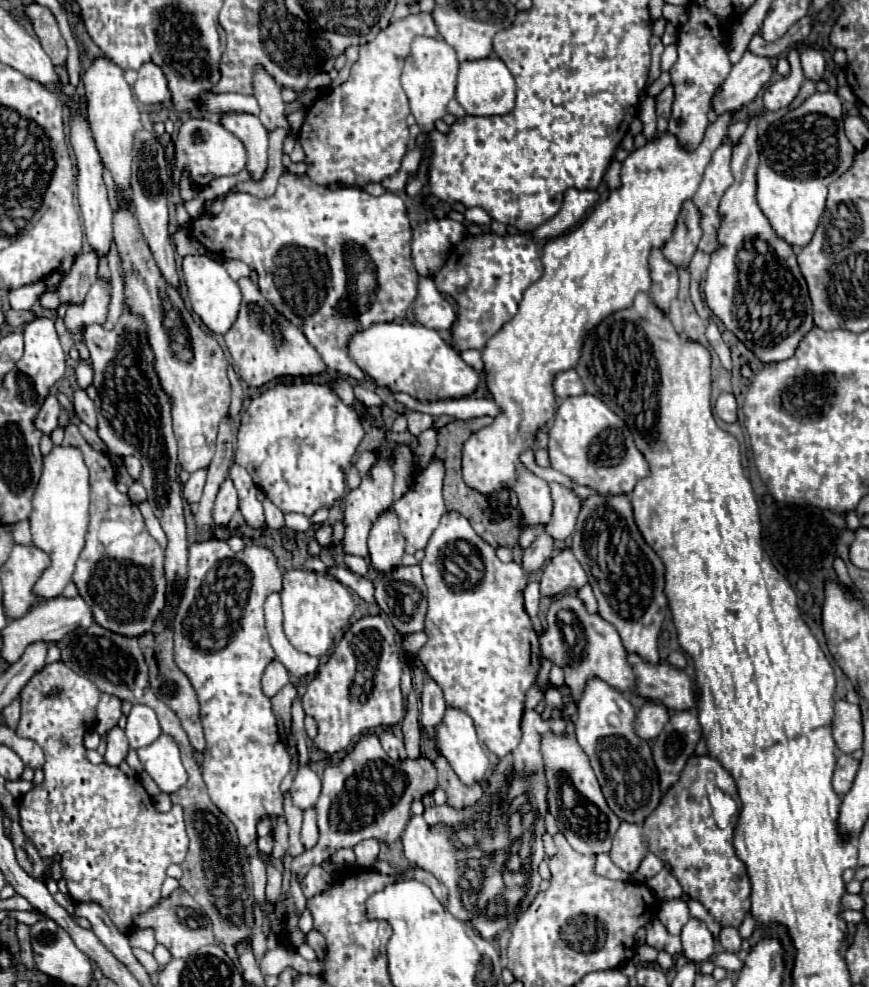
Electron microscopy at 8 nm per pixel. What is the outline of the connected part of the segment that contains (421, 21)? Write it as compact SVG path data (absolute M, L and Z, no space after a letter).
M430 12L408 14L402 20L392 20L372 42L360 46L360 56L352 64L348 80L320 96L308 108L296 142L306 154L304 162L308 164L306 174L310 180L322 186L344 184L364 188L366 184L382 182L400 170L410 140L406 124L410 104L402 90L400 76L410 54L410 44L418 36L438 36Z

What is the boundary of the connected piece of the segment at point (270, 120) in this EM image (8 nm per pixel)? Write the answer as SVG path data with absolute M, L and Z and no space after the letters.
M258 66L254 74L254 98L260 104L260 122L268 132L274 132L276 128L286 128L286 116L284 116L284 102L280 98L280 88L276 82Z

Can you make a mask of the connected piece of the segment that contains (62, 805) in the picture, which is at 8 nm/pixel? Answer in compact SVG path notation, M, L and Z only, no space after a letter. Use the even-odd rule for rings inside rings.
M54 662L42 668L22 690L22 716L16 734L34 740L46 754L44 782L32 788L20 798L20 818L24 834L36 844L42 858L60 854L62 876L68 884L68 894L76 902L98 902L108 912L110 920L128 934L132 918L146 912L160 898L160 888L166 878L166 868L172 862L182 862L188 850L188 836L182 820L182 808L172 806L170 812L160 814L154 810L154 802L138 780L128 778L122 770L112 766L94 766L86 760L82 738L94 726L94 714L98 704L96 686L78 674L74 674L62 662ZM50 688L60 688L60 694L48 698Z

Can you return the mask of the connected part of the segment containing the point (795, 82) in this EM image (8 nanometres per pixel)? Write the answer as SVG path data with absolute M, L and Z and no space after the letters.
M790 48L788 62L792 66L790 76L776 80L764 92L764 106L766 106L768 112L774 112L774 110L780 110L780 108L790 106L790 102L794 100L794 96L800 90L800 84L804 80L804 72L800 68L800 58L798 58L798 50L796 48Z

